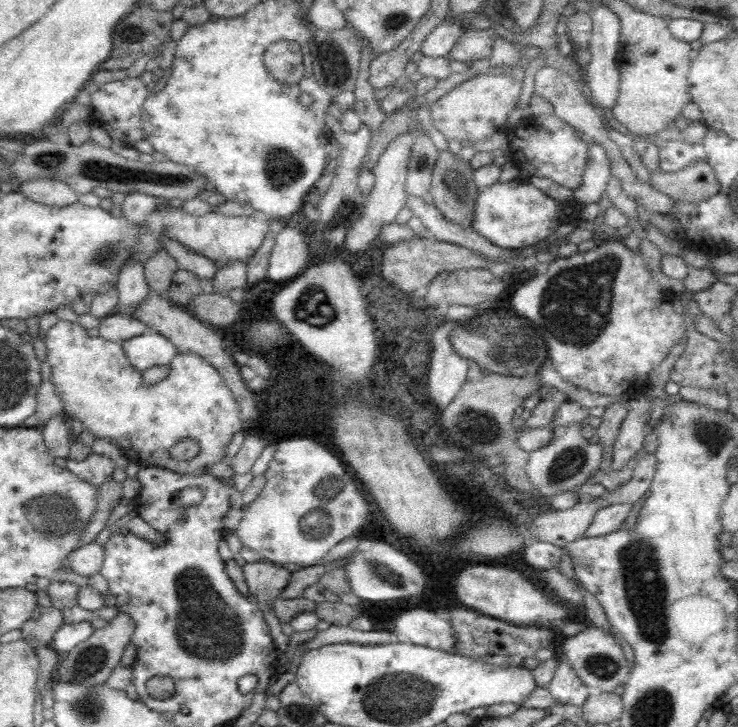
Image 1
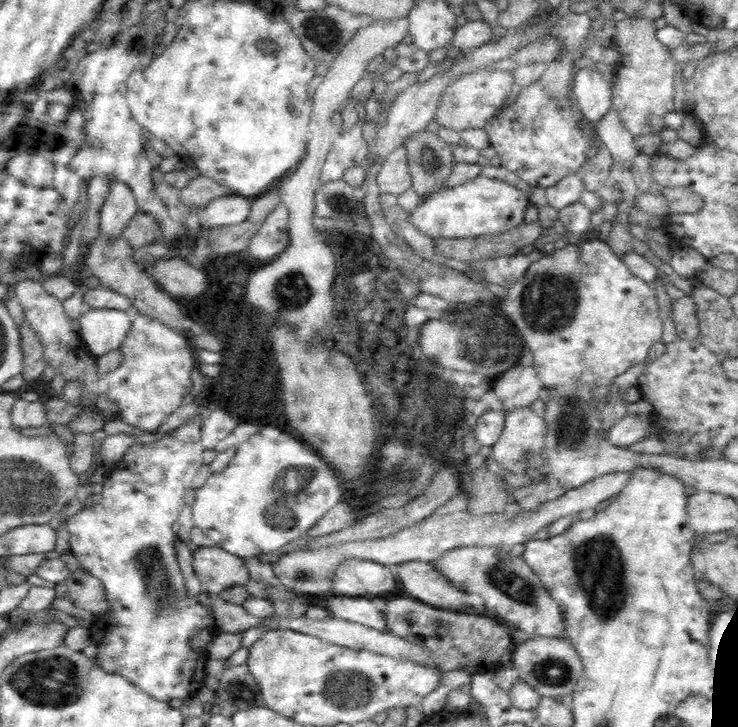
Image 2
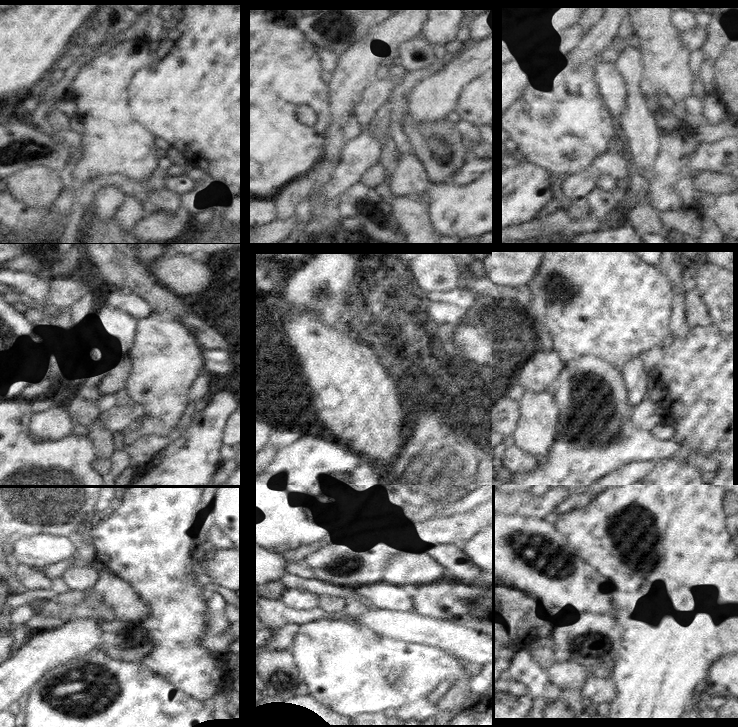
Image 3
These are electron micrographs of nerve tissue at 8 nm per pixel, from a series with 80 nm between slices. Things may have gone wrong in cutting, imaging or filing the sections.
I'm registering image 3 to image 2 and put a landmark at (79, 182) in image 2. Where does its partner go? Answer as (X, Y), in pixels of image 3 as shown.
(86, 191)

